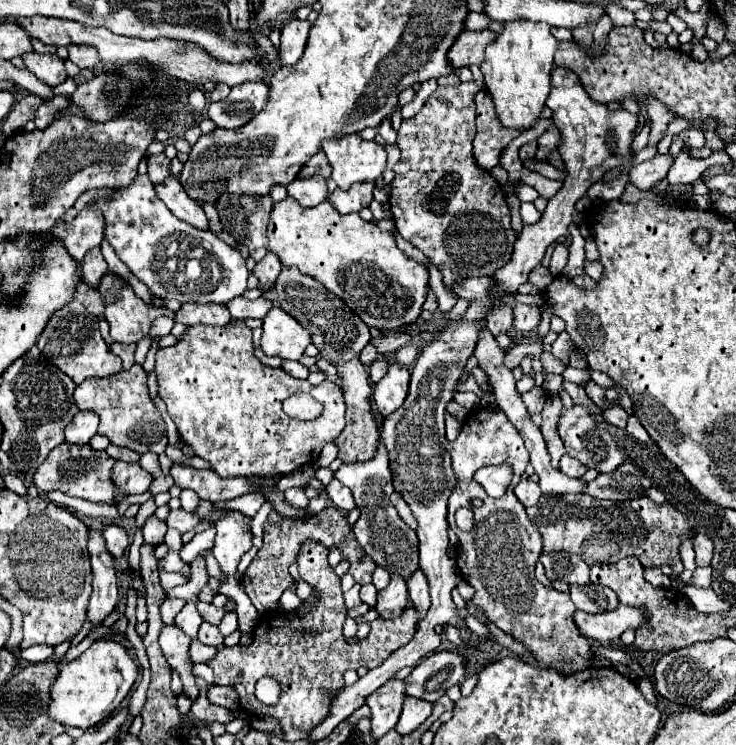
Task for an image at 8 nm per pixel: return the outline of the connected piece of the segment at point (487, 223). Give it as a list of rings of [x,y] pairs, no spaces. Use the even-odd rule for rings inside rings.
[[[475,81],[459,83],[457,87],[437,87],[435,93],[425,101],[423,109],[411,117],[403,119],[397,131],[397,147],[401,149],[401,159],[395,165],[395,179],[391,191],[391,215],[399,235],[413,247],[423,251],[429,261],[441,271],[443,285],[453,291],[459,279],[469,277],[493,277],[499,267],[507,265],[517,239],[511,227],[511,213],[507,207],[507,193],[501,183],[485,169],[475,163],[473,139],[475,139],[475,95],[480,91]]]

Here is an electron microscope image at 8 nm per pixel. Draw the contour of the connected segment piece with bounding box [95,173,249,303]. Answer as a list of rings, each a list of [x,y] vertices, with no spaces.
[[[137,175],[129,187],[113,189],[113,201],[95,199],[105,217],[105,239],[115,249],[117,257],[127,265],[127,269],[149,287],[149,291],[159,299],[177,299],[179,303],[227,303],[233,297],[243,295],[247,289],[247,265],[243,255],[215,237],[211,231],[201,231],[175,219],[167,205],[155,195],[155,185],[149,175]]]

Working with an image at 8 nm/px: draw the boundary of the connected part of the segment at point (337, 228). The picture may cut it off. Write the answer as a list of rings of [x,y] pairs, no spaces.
[[[287,197],[273,205],[271,221],[267,227],[269,251],[281,259],[283,267],[297,267],[305,275],[323,283],[331,293],[339,295],[349,309],[353,309],[369,327],[383,331],[399,329],[413,323],[421,315],[421,307],[427,293],[429,273],[421,263],[407,259],[395,245],[393,233],[381,231],[373,221],[363,221],[357,213],[339,215],[329,201],[313,209],[303,209],[295,199]]]

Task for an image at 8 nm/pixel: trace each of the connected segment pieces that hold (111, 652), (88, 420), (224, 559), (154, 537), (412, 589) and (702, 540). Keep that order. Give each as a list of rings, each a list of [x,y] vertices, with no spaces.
[[[111,639],[95,641],[85,653],[81,653],[69,665],[59,669],[59,677],[51,687],[51,707],[49,717],[59,721],[61,725],[73,725],[81,729],[95,727],[103,719],[107,719],[113,709],[127,697],[131,685],[137,679],[137,665],[129,657],[127,649]]]
[[[79,411],[73,421],[65,427],[65,441],[67,443],[89,443],[91,437],[97,433],[99,427],[99,417],[95,411]]]
[[[231,513],[215,523],[217,537],[215,537],[215,559],[219,561],[219,567],[225,577],[231,577],[237,573],[237,565],[245,551],[251,549],[251,527],[247,527],[249,521],[243,519],[239,513]]]
[[[151,516],[145,522],[142,532],[144,541],[155,546],[164,542],[167,525],[164,521],[158,520],[155,516]]]
[[[415,571],[411,575],[411,579],[407,581],[407,587],[409,587],[409,599],[417,611],[417,621],[423,619],[423,615],[427,615],[431,603],[429,603],[429,583],[425,579],[425,575],[419,571]]]
[[[695,535],[695,553],[697,553],[697,565],[707,567],[713,557],[713,543],[707,535]]]

